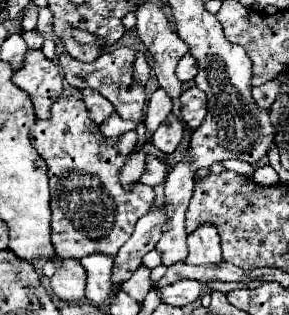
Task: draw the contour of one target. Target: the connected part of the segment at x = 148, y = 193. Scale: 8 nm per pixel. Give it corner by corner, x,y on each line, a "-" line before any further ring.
61,96
51,106
51,118
39,120
33,126
33,144
39,154
45,158
49,168
49,186
51,186
51,242
55,246
55,254
61,258
85,258
91,254
107,254
115,258
117,250
131,236
137,218
147,214
153,208
155,192
153,188
137,182
133,188
125,188
119,180
121,168
125,166
133,146
137,144
137,132
129,132
117,140
105,138
95,122
87,116
85,102
77,96

